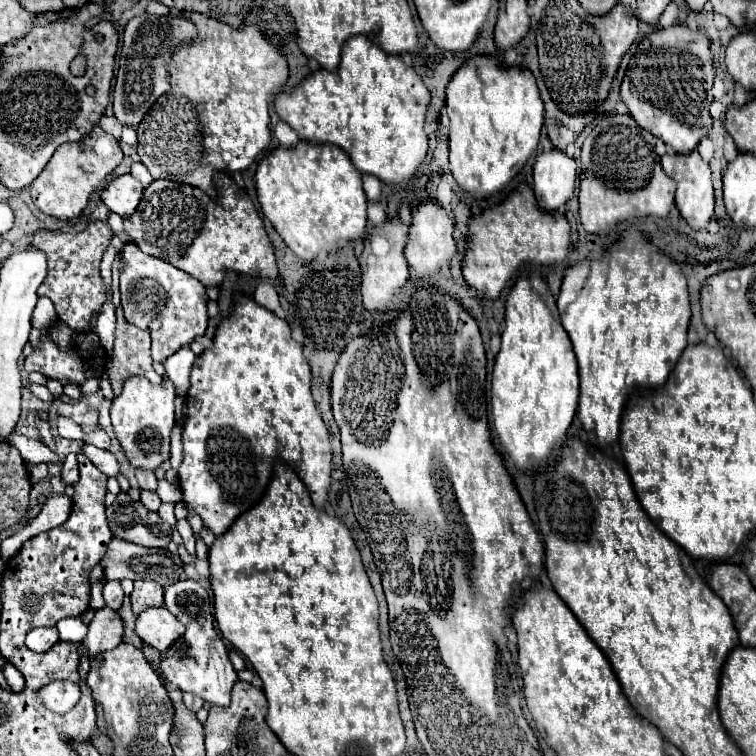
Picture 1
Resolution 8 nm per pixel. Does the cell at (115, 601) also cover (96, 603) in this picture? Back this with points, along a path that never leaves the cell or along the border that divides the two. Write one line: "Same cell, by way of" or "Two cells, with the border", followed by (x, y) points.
Two cells, with the border (106, 606), (104, 596), (102, 595), (102, 589), (104, 589), (104, 585), (106, 585), (106, 583), (108, 583), (109, 580)

